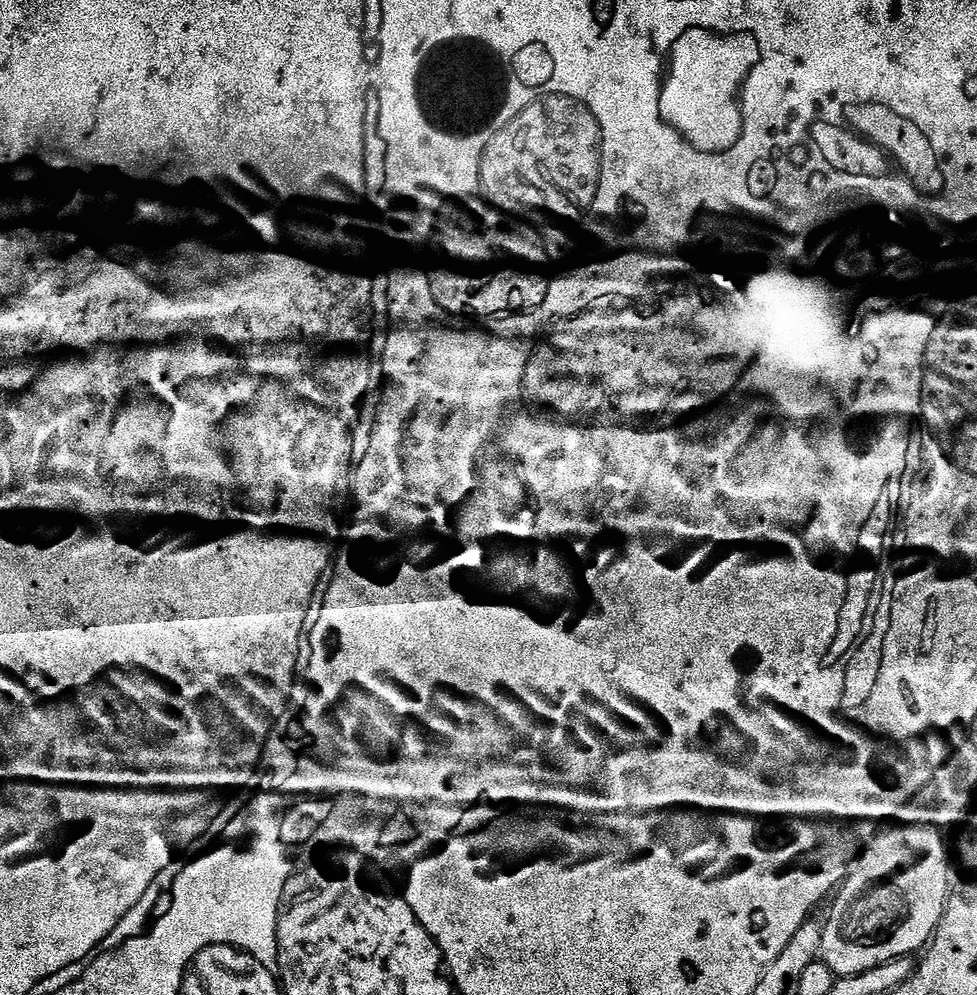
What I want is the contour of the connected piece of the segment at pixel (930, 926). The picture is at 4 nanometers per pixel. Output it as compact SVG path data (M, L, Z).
M892 826L889 832L873 835L870 843L872 845L865 847L860 855L856 857L849 873L844 878L843 884L838 889L838 895L835 897L836 905L832 908L828 920L824 924L824 934L822 936L822 946L820 947L819 959L826 966L830 966L830 970L837 978L841 976L853 976L854 974L862 974L866 970L874 970L874 966L882 966L891 960L897 960L900 956L912 956L920 947L923 949L925 945L931 941L936 935L936 928L940 925L940 919L944 917L944 908L948 905L950 895L950 887L948 888L948 848L944 845L941 829L927 828L926 826Z

